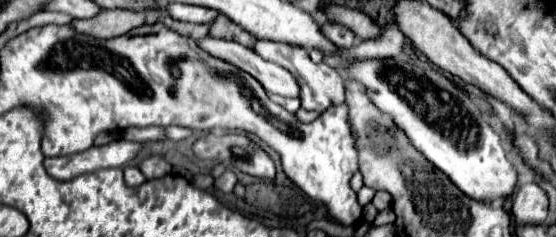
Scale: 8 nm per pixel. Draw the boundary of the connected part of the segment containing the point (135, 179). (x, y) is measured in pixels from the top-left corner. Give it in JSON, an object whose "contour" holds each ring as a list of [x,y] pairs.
{"contour":[[[127,166],[123,172],[125,172],[125,184],[127,184],[127,186],[139,186],[139,184],[145,182],[145,176],[143,176],[141,170],[135,168],[135,166]]]}

